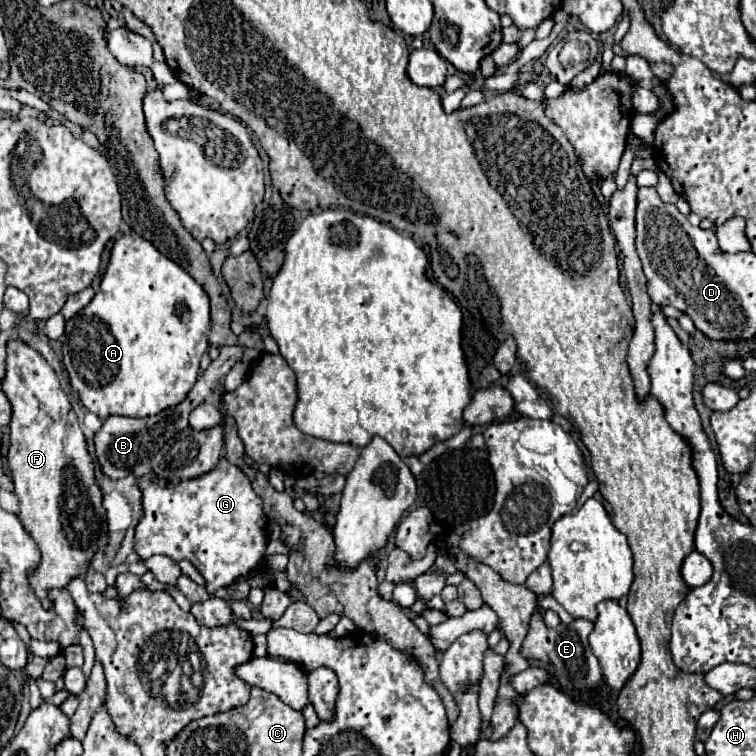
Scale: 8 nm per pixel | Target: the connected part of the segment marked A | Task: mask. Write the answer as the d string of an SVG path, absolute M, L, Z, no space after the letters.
M126 233L114 241L110 265L94 299L66 323L64 337L68 349L64 349L64 365L84 407L100 419L110 415L150 417L178 405L194 387L200 359L208 349L208 329L210 301L200 283L192 281L180 265L164 257L150 241Z

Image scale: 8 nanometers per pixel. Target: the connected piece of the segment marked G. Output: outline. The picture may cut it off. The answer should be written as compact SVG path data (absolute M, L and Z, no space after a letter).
M220 459L218 465L194 479L166 483L162 485L156 479L156 473L148 471L138 479L138 487L142 491L142 519L136 525L136 543L134 551L146 561L152 555L166 555L176 563L188 559L200 575L206 579L206 589L214 593L220 587L228 587L234 583L236 577L256 571L264 559L264 551L268 545L268 519L262 511L260 497L252 491L248 477L232 465L228 459Z

